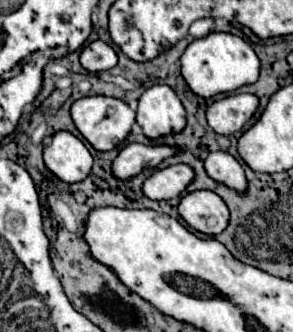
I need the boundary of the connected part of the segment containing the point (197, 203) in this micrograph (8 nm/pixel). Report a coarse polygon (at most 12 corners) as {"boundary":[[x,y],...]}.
{"boundary":[[213,191],[187,193],[179,215],[209,237],[229,223],[229,209]]}

